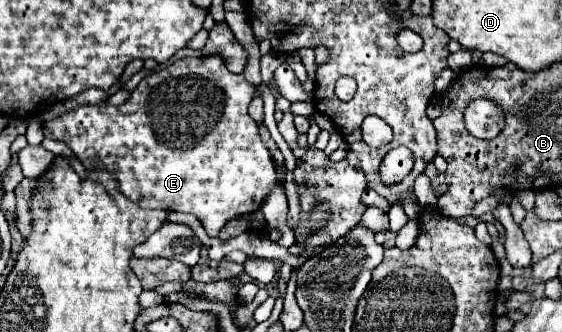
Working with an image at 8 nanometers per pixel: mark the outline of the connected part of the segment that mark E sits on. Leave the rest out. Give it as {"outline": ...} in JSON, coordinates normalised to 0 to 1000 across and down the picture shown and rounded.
{"outline":[[[375,163],[375,169],[354,169],[354,175],[322,175],[311,181],[304,199],[297,199],[286,217],[272,217],[265,229],[258,229],[247,259],[233,277],[230,301],[219,307],[215,319],[198,319],[198,313],[173,313],[173,319],[137,319],[94,361],[87,361],[80,373],[80,410],[94,416],[94,422],[109,422],[116,428],[133,470],[148,488],[151,506],[165,512],[165,506],[187,506],[205,542],[208,542],[208,572],[215,572],[215,584],[222,584],[226,596],[233,596],[233,608],[244,608],[251,627],[286,627],[286,633],[304,633],[304,639],[336,639],[343,651],[351,651],[365,687],[365,699],[372,711],[390,711],[393,687],[425,651],[440,651],[454,633],[464,627],[468,602],[475,596],[475,584],[486,572],[489,548],[493,548],[493,518],[489,518],[489,494],[486,476],[475,452],[475,440],[464,428],[461,410],[461,386],[457,373],[447,361],[447,349],[440,343],[440,319],[450,301],[450,277],[454,259],[447,259],[432,223],[415,223],[404,211],[397,175],[390,163]]]}

